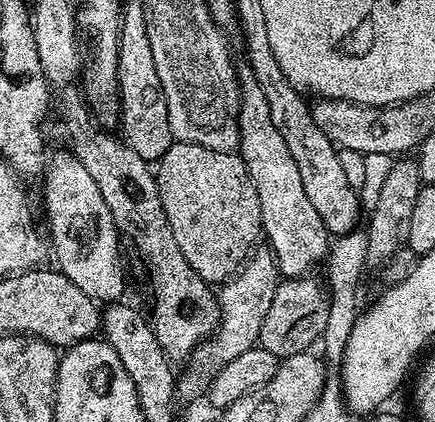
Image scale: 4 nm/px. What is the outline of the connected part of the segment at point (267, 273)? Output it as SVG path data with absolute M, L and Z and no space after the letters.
M257 249L242 263L240 271L232 279L220 284L217 303L221 306L221 321L216 331L193 350L187 363L189 372L177 379L176 394L181 399L197 399L200 395L202 398L203 393L208 392L210 381L219 373L219 369L223 369L223 365L235 361L235 357L247 353L247 349L258 346L260 329L267 318L278 282L279 272L273 252Z

